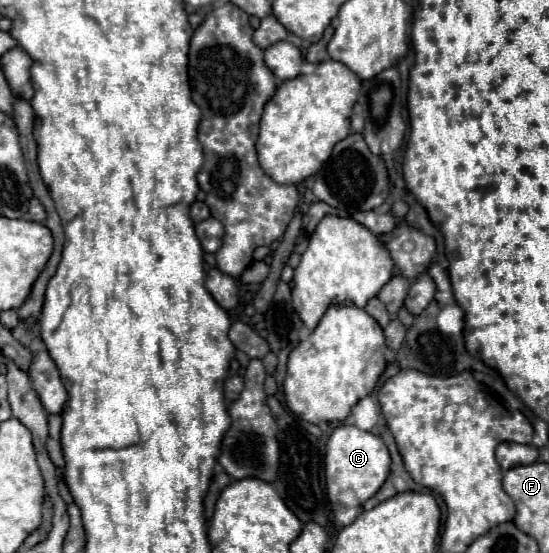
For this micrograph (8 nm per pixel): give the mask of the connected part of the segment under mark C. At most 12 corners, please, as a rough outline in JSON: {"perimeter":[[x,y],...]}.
{"perimeter":[[340,426],[326,444],[335,527],[357,518],[386,482],[378,436]]}

